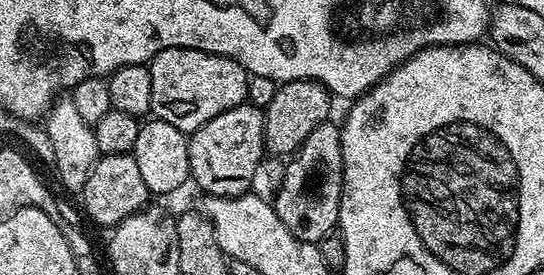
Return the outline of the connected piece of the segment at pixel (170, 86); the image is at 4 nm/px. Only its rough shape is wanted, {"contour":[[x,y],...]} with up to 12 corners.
{"contour":[[191,48],[148,63],[151,114],[192,132],[242,105],[251,75]]}

